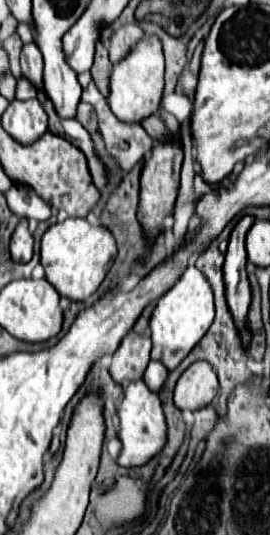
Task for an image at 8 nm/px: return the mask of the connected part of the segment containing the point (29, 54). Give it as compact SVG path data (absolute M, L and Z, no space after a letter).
M35 42L23 44L21 70L23 70L25 78L29 78L37 88L41 86L41 80L43 80L43 58L41 58L41 52L35 46Z

